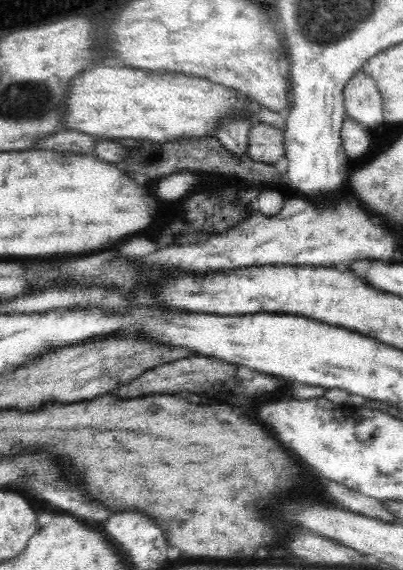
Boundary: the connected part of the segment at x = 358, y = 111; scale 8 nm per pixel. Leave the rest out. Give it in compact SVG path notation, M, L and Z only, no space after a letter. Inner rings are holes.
M363 70L347 80L342 91L346 115L367 127L384 122L384 103L375 80Z

